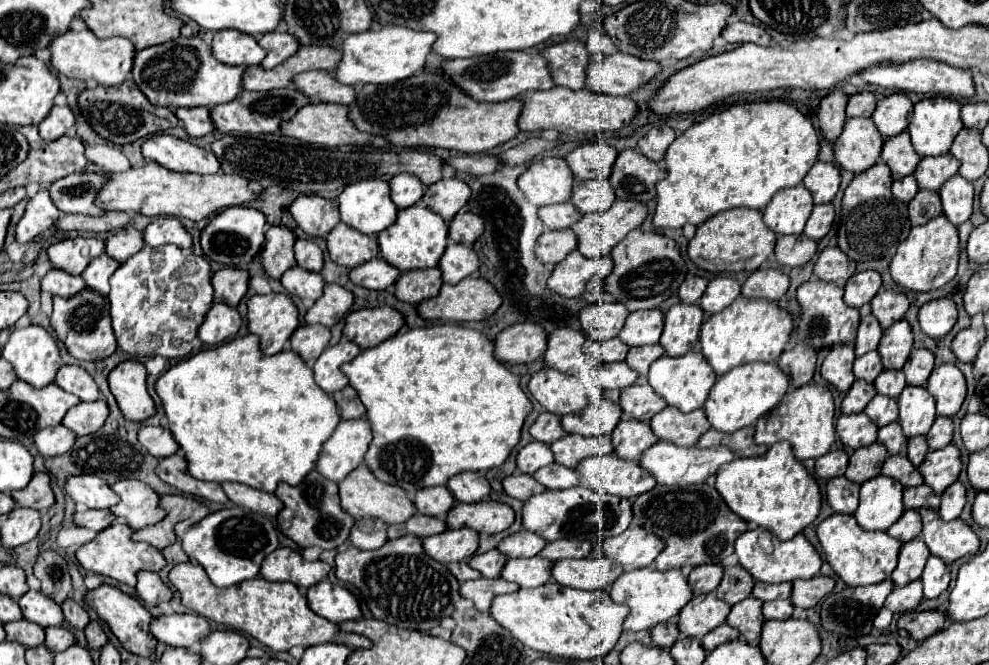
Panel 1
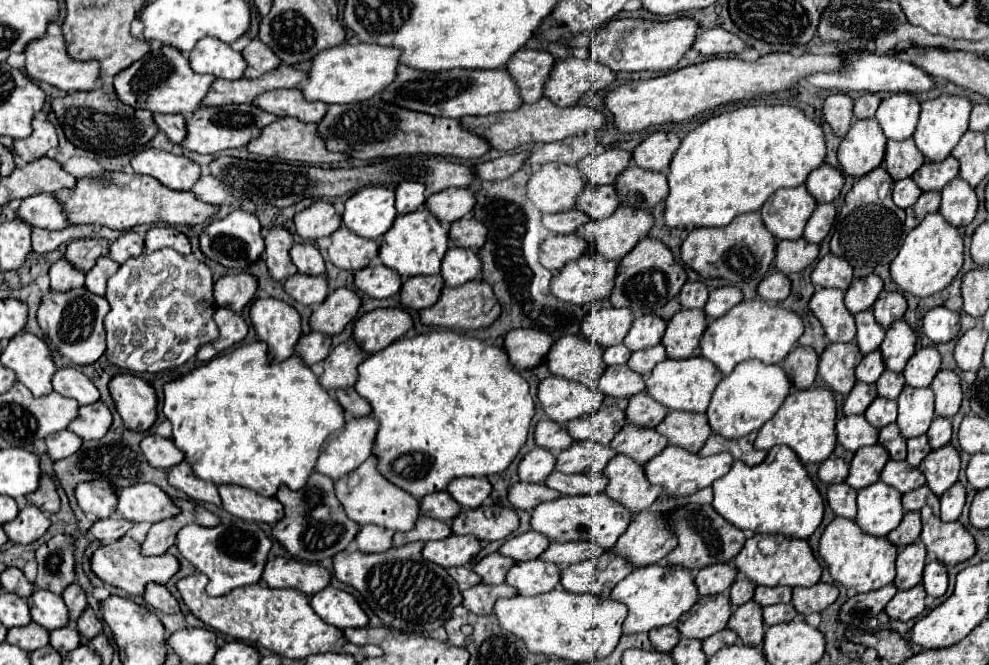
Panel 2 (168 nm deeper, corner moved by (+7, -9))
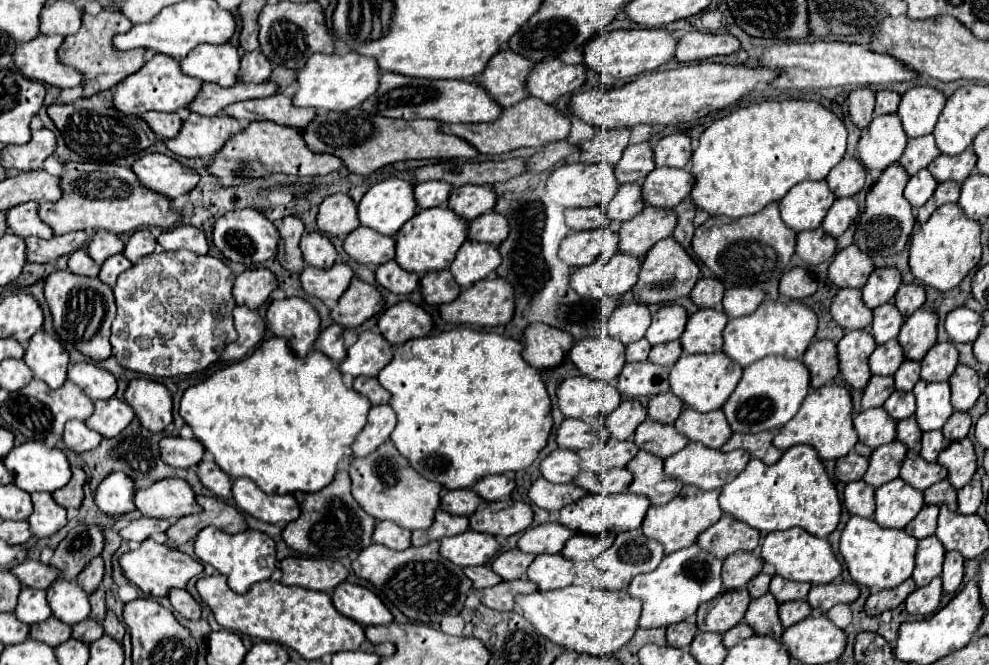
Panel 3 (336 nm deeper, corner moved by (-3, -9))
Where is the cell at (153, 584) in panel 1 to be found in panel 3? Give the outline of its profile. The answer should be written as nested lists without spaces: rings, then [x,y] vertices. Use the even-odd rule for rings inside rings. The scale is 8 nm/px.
[[[174,588],[168,592],[168,600],[170,604],[174,606],[176,612],[180,612],[184,618],[188,620],[198,620],[202,610],[200,610],[200,604],[186,592],[186,590],[180,590],[180,588]]]

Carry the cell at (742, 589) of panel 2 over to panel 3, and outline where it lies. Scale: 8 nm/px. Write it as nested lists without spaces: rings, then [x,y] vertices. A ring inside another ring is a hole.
[[[766,572],[754,576],[754,578],[748,582],[748,592],[750,592],[750,596],[752,596],[752,598],[760,598],[760,596],[764,596],[764,594],[768,592],[770,578],[772,578],[772,576],[766,574]]]

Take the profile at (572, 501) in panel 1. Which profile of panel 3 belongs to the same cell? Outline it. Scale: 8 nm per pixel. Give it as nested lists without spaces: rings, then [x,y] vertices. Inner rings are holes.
[[[620,492],[620,494],[608,494],[608,496],[594,496],[586,494],[578,502],[572,502],[564,506],[558,514],[558,522],[562,526],[568,526],[572,532],[582,532],[582,534],[606,534],[606,532],[628,532],[628,530],[638,530],[646,510],[650,508],[648,498],[632,494],[632,492]]]

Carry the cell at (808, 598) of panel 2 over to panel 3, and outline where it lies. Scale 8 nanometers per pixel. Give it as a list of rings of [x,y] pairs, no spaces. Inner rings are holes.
[[[830,582],[822,586],[812,586],[808,592],[808,604],[812,608],[820,608],[822,612],[828,612],[836,604],[852,604],[858,596],[860,590],[856,584]]]

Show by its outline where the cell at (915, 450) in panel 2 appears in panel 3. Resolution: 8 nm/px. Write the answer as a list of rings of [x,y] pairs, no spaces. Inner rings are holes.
[[[934,430],[934,432],[924,432],[922,434],[922,450],[920,450],[920,456],[926,460],[926,462],[936,462],[940,450],[944,448],[944,436],[940,430]]]

